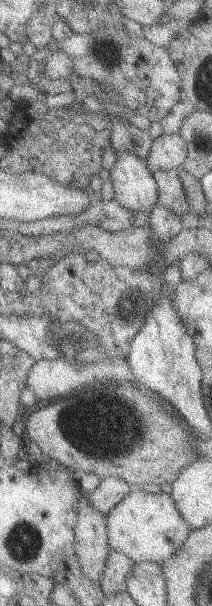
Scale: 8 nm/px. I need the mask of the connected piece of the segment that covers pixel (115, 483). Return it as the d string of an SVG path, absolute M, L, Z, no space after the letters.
M108 476L99 481L86 499L100 515L105 516L131 489L134 487L119 477Z

